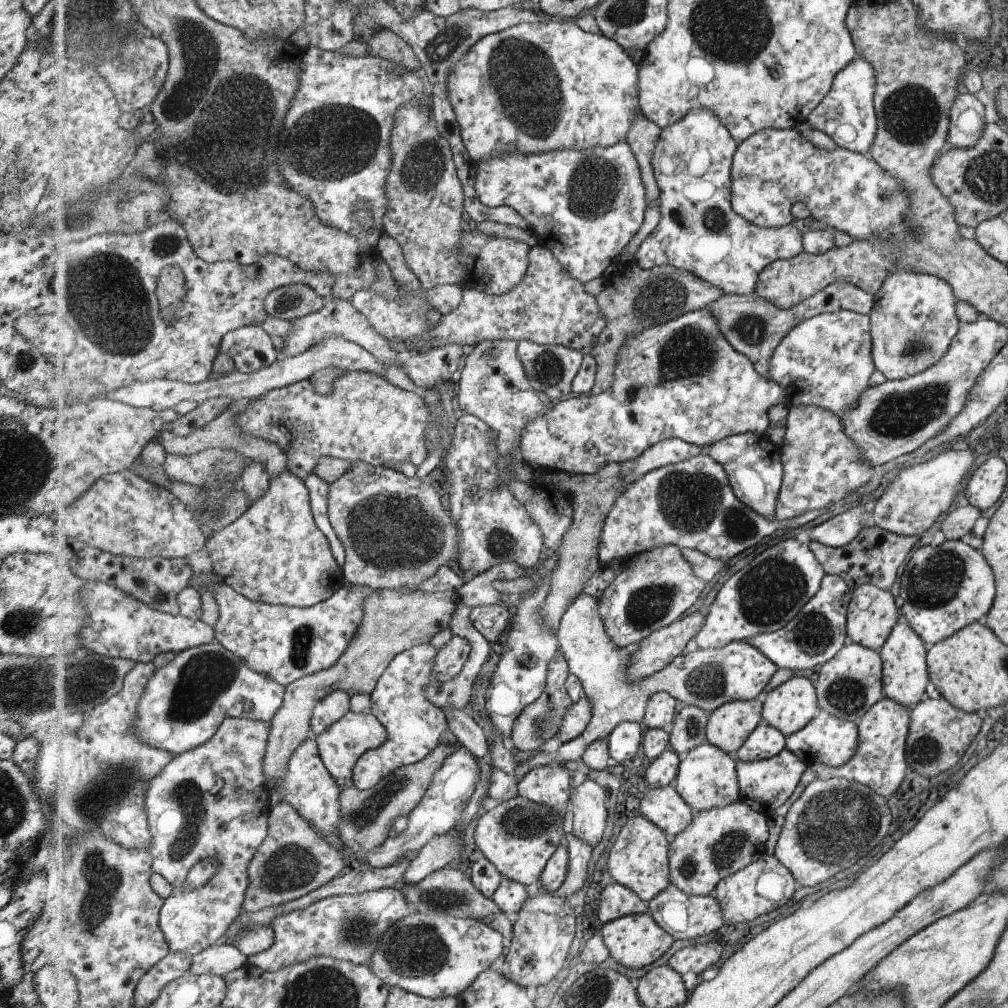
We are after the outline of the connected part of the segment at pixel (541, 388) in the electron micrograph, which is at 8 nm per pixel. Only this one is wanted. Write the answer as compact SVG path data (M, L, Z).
M522 340L518 342L518 353L526 368L527 376L530 377L530 382L537 392L545 392L553 403L571 394L574 378L584 361L584 354L581 351L563 345L540 345L530 340Z

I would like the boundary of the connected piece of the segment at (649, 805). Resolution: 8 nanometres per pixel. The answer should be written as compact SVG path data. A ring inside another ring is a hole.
M675 784L651 788L647 792L647 796L643 798L643 806L640 808L645 817L654 821L656 825L659 825L659 828L663 829L663 832L666 832L670 842L673 842L676 836L687 830L687 827L694 822L696 813L694 808L682 797L682 793L678 791Z

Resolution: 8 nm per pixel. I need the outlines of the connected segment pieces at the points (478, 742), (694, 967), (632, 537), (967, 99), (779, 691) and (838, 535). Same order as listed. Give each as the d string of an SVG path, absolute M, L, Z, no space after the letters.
M450 709L447 712L449 718L449 729L460 742L461 747L474 754L478 761L489 754L489 744L485 730L473 720L468 709Z
M711 941L705 944L685 947L677 951L668 961L681 976L687 972L696 975L715 966L723 956L723 944Z
M707 453L698 454L683 462L652 470L627 488L605 518L600 560L606 563L676 545L680 549L687 547L701 551L725 563L747 548L757 546L779 528L799 528L836 506L784 521L765 518L735 496L723 464Z
M961 91L949 114L949 130L942 149L936 155L952 148L974 147L984 132L983 104L971 94Z
M795 676L772 690L763 701L763 720L778 728L786 737L803 730L821 711L816 686L809 678Z
M864 505L850 507L814 526L809 539L822 542L830 547L847 546L866 527L865 516L867 516L867 510Z

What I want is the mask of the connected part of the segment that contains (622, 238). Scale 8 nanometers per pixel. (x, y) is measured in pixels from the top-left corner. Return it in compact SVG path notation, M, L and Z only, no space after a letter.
M628 142L619 143L612 147L597 147L578 151L577 149L565 149L562 151L551 151L545 155L521 155L516 151L508 151L503 155L499 155L488 161L478 163L478 175L476 178L476 191L479 195L479 200L488 207L511 207L520 212L529 222L529 230L533 231L539 239L541 245L549 247L554 255L562 262L562 265L574 276L577 280L589 282L595 278L604 278L604 272L613 264L617 256L621 256L624 248L631 242L631 239L638 234L642 227L645 218L645 210L648 207L648 198L646 186L642 177L642 168L640 167L636 153L632 151L631 145Z

